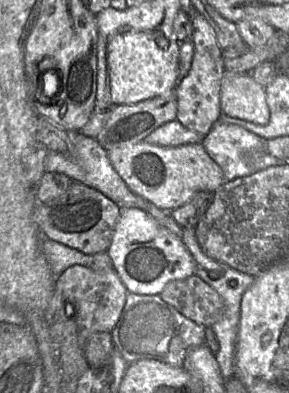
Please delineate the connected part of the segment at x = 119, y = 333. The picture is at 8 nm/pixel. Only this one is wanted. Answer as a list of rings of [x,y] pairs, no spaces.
[[[129,292],[111,336],[114,349],[128,364],[142,359],[154,359],[169,366],[183,367],[188,352],[206,344],[205,327],[183,316],[160,295],[138,295]]]

